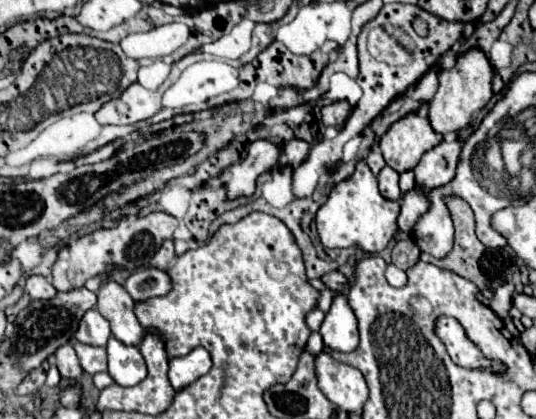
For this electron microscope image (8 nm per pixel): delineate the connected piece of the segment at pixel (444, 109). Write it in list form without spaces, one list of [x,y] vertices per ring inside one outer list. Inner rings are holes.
[[[480,47],[468,49],[466,53],[462,53],[456,59],[452,69],[440,71],[440,75],[438,75],[440,87],[434,95],[434,99],[430,101],[430,113],[428,113],[432,127],[442,135],[458,133],[460,129],[464,129],[470,123],[472,115],[476,111],[480,111],[482,107],[486,107],[486,103],[492,99],[492,95],[494,95],[492,77],[494,77],[494,67]]]

